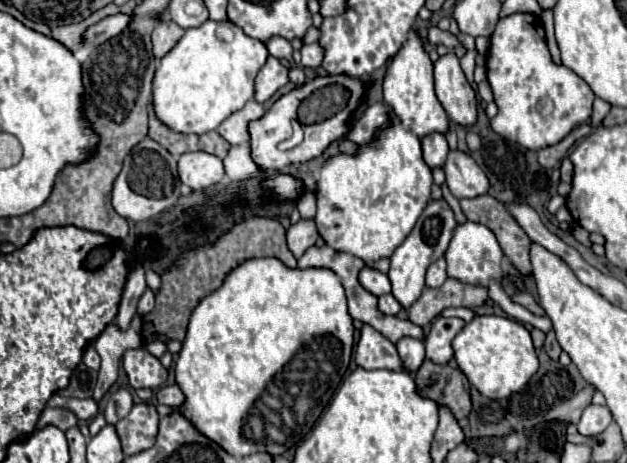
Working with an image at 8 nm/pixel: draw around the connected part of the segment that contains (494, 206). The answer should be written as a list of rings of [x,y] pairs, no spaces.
[[[478,195],[474,199],[460,199],[460,207],[468,221],[486,225],[498,239],[504,255],[518,269],[520,277],[528,277],[532,273],[528,249],[532,241],[524,233],[524,229],[516,223],[504,203],[490,195]]]

